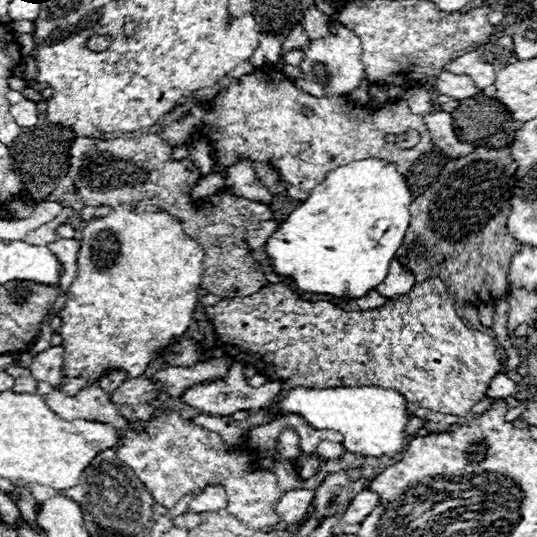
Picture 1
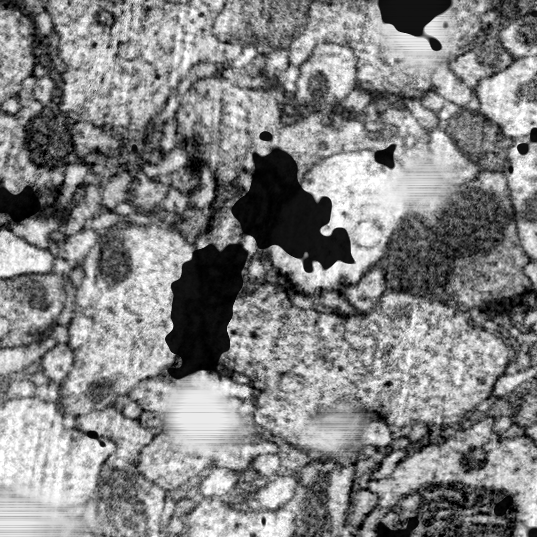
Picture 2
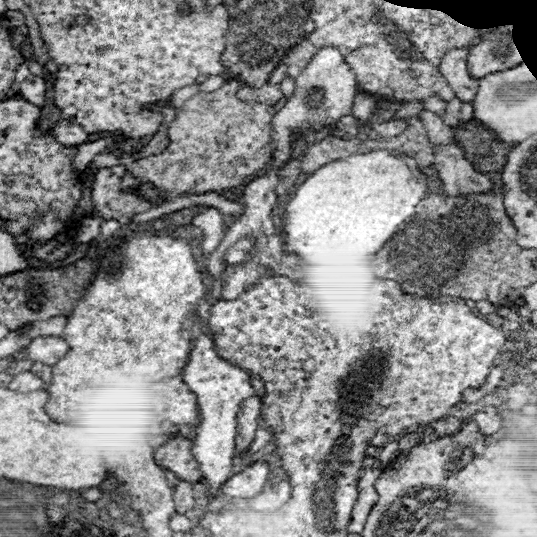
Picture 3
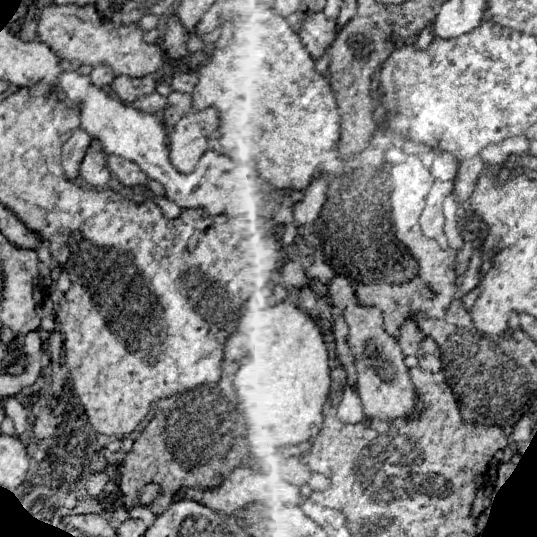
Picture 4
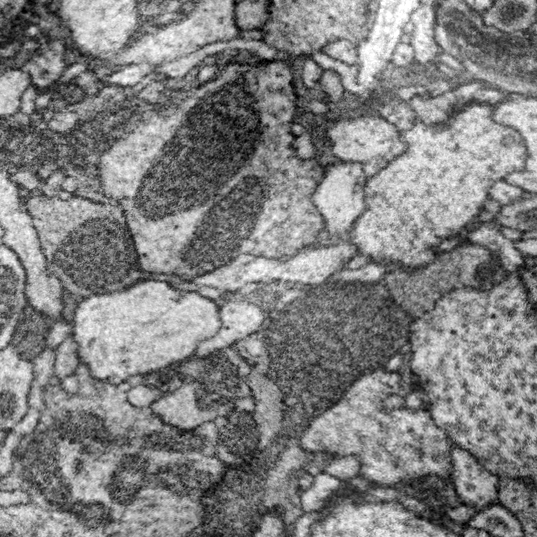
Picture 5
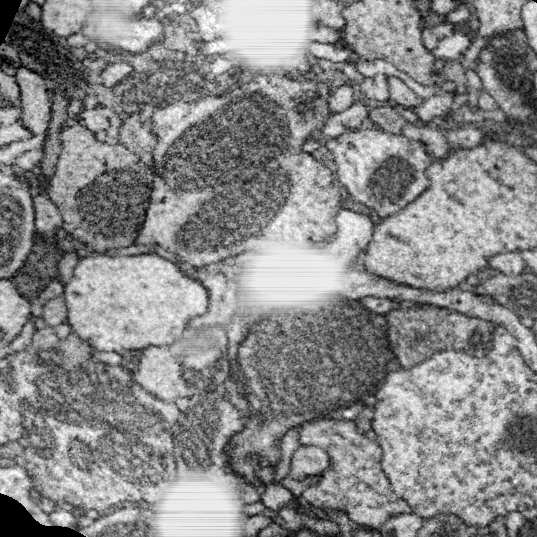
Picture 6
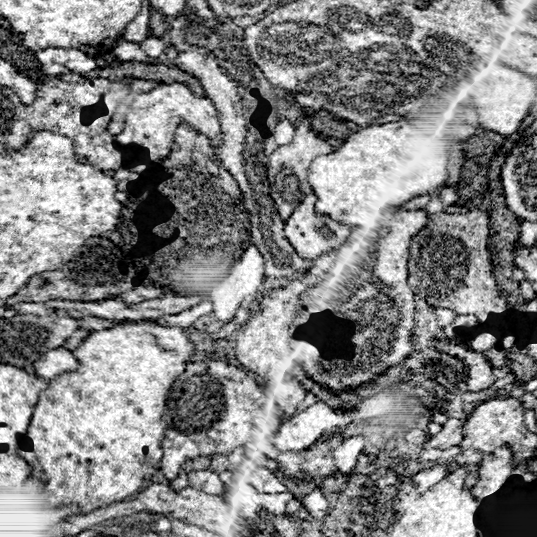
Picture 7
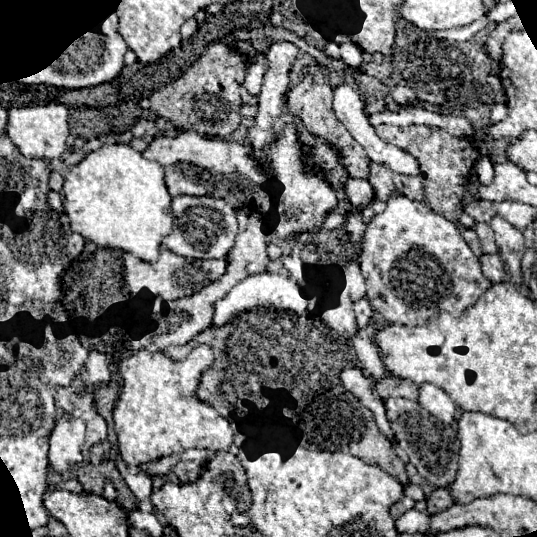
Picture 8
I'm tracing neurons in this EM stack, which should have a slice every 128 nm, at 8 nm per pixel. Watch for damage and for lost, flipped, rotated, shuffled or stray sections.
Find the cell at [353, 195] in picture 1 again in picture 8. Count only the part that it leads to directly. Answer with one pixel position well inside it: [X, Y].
[118, 197]

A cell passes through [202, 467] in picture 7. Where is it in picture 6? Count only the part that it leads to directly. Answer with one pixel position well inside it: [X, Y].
[437, 147]

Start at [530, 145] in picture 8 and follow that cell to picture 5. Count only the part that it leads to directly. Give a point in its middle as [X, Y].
[252, 10]

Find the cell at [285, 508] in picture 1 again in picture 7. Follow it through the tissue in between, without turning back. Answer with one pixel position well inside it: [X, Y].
[208, 481]

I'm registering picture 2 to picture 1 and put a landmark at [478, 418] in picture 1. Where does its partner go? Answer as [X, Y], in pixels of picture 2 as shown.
[481, 420]

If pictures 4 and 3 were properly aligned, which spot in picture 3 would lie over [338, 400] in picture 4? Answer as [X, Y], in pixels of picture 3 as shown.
[355, 139]

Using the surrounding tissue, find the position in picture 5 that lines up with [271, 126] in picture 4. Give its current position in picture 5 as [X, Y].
[396, 218]

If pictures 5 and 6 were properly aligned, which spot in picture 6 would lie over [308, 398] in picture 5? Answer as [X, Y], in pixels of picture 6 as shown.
[281, 406]

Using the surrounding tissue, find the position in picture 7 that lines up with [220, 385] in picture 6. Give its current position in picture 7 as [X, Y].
[255, 150]

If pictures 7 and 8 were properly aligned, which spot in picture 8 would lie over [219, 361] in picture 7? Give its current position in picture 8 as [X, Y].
[371, 286]

